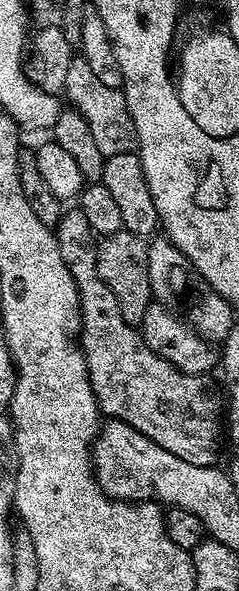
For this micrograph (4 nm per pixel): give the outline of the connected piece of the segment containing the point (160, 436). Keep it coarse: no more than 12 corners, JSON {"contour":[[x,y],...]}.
{"contour":[[81,209],[55,233],[98,410],[217,466],[222,395],[123,320]]}

